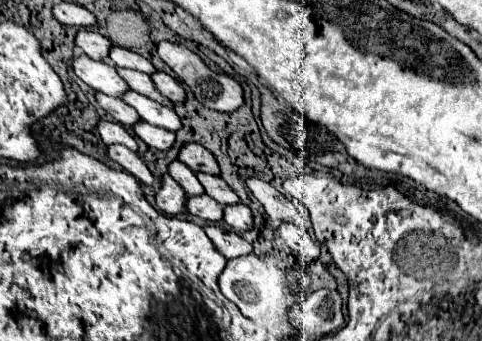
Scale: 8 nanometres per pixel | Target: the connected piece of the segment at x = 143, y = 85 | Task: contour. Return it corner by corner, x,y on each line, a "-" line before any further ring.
116,69
116,71
118,71
118,75
122,75
122,79
126,79
128,87
130,87
132,91
136,91
136,93
140,93
140,95
146,95
146,97
158,101
158,103
168,105
168,107
172,107
172,101
166,99
166,97
162,97
162,95
154,89
154,83
152,83
152,79
150,79
146,73
138,73
138,71
132,71
132,69

